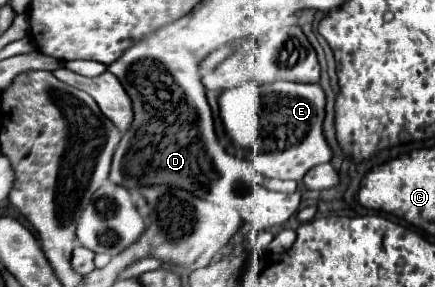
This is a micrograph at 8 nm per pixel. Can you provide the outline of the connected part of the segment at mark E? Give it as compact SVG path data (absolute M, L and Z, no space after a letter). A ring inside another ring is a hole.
M272 81L260 87L262 105L258 109L262 145L256 151L256 169L266 177L300 181L306 171L320 163L330 163L332 149L324 139L322 123L326 117L326 93L318 83Z

